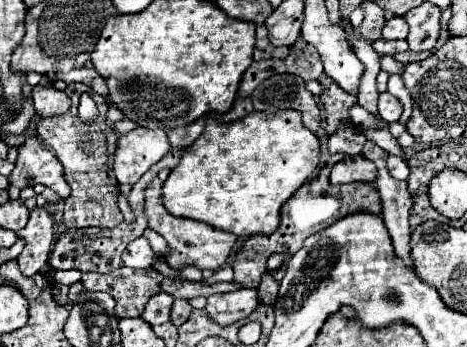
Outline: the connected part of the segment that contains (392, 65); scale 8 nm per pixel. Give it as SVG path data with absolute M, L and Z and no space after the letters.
M383 56L381 58L381 70L387 72L387 74L401 74L405 66L401 62L397 62L393 56Z

